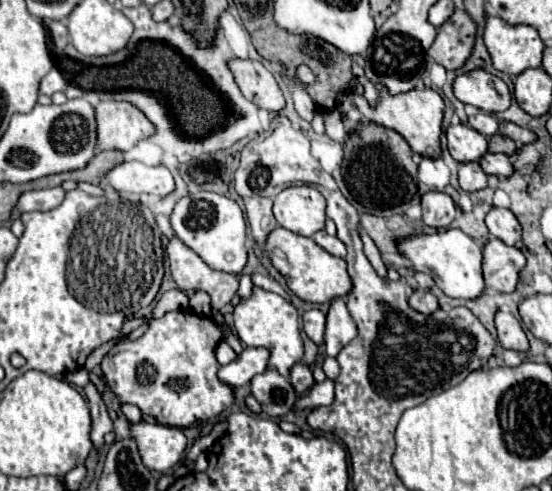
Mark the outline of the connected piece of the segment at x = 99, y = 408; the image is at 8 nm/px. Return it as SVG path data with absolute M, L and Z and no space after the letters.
M90 382L86 388L84 388L84 394L88 398L88 404L90 404L90 414L92 414L92 432L90 432L90 440L92 440L92 446L96 452L102 452L102 446L104 446L104 434L112 430L112 420L106 412L106 406L98 394L98 390L94 388L94 384Z

